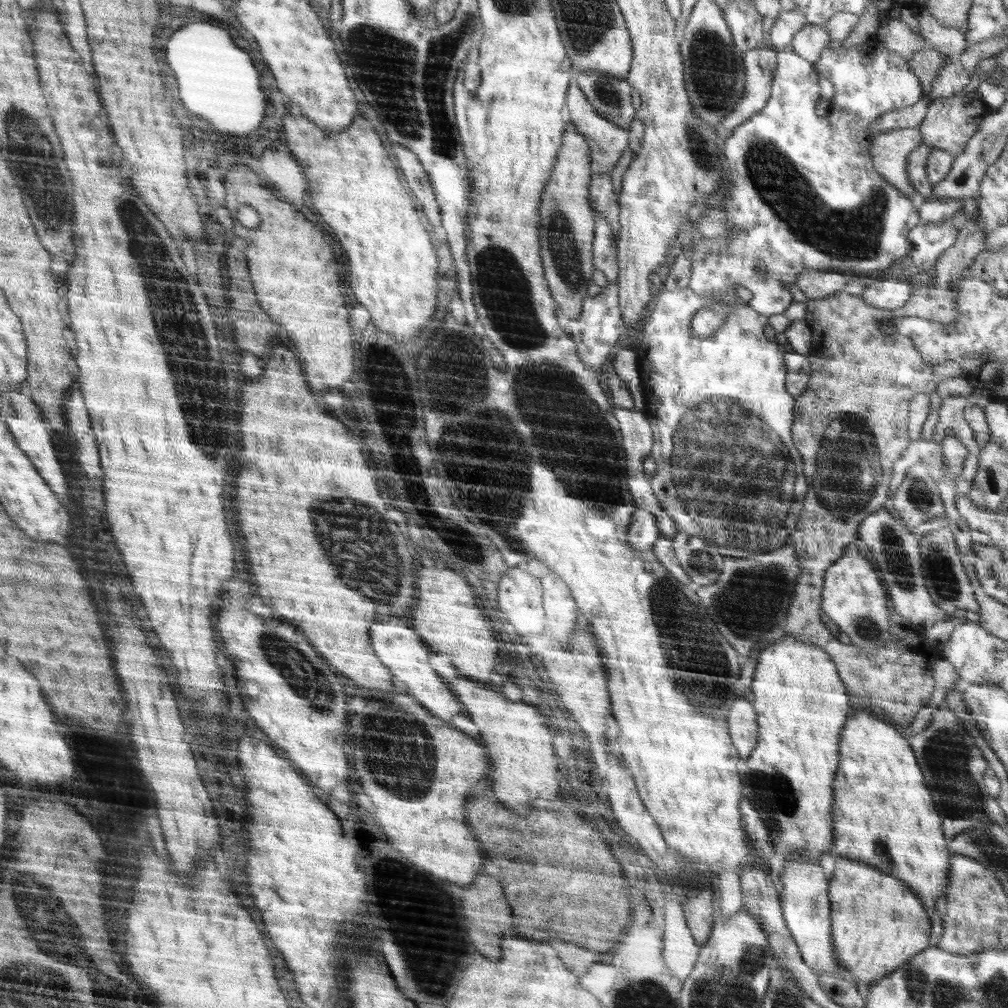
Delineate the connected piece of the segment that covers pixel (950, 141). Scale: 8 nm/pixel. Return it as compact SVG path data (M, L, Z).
M962 90L960 94L950 98L931 100L928 112L918 127L922 133L921 146L927 146L929 150L942 149L956 157L964 152L964 149L970 144L971 138L975 136L976 132L979 132L979 126L988 114L990 112L987 106L982 104L977 93L970 96L970 93Z

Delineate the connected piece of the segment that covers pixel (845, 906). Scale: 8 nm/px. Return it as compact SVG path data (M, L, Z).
M839 857L831 880L832 943L840 965L856 986L872 985L905 965L928 946L932 924L924 903L902 879L880 869Z

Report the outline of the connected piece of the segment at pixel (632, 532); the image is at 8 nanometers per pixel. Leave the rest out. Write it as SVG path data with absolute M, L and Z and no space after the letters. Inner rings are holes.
M642 508L637 509L632 518L632 525L628 526L627 531L627 540L632 540L632 549L650 551L660 535L654 515Z

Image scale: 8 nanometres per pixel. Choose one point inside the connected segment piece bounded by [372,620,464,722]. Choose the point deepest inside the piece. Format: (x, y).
(400, 649)

